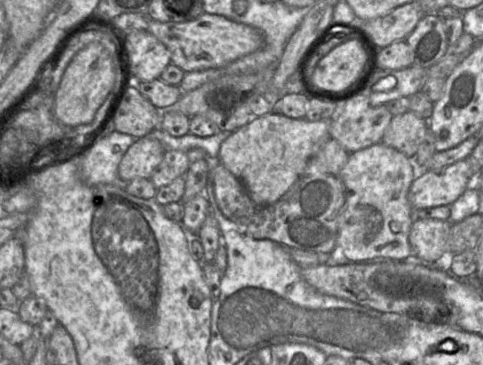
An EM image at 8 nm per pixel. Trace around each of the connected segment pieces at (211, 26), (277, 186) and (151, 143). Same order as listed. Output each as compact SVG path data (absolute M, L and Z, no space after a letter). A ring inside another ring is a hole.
M205 12L194 20L182 23L162 23L150 20L147 31L169 49L171 63L185 73L224 67L241 57L256 52L264 44L263 35L259 30L222 15Z
M270 112L263 116L252 117L243 127L232 132L221 144L217 161L223 164L245 186L251 200L259 206L277 202L303 175L310 159L320 149L329 136L330 121L308 121L293 119Z
M152 134L136 139L119 164L119 177L127 183L134 178L150 179L165 151L161 142Z

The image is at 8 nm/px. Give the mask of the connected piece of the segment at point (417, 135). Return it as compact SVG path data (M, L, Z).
M412 111L394 116L387 127L382 142L414 159L420 144L429 129L425 120Z

